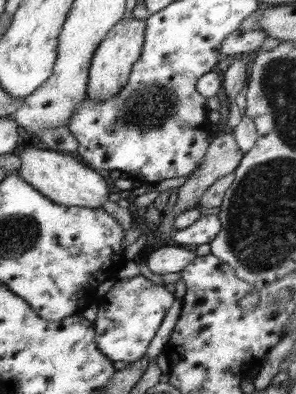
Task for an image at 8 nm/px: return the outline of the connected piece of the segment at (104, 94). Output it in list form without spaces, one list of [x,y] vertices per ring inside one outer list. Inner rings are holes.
[[[122,18],[98,44],[91,57],[87,81],[87,95],[93,100],[103,100],[117,94],[128,81],[133,63],[138,61],[145,38],[145,20]]]

